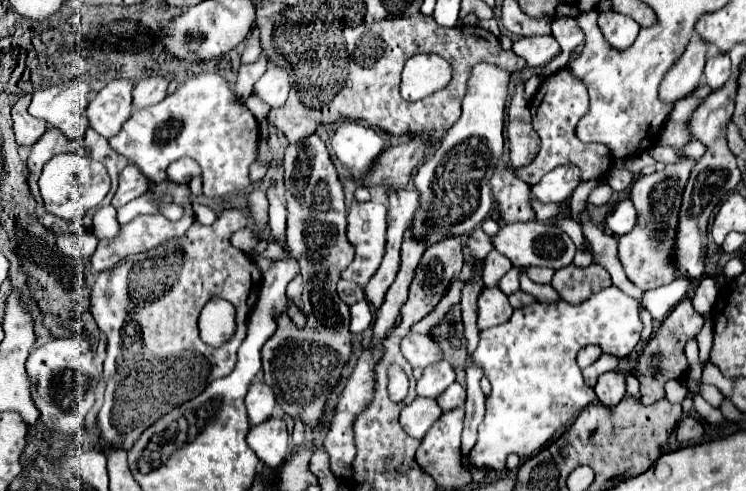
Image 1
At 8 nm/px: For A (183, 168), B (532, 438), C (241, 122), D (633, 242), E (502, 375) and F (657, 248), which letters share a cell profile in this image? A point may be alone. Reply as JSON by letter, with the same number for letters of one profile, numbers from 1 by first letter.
{"A":1,"B":2,"C":3,"D":4,"E":2,"F":4}

